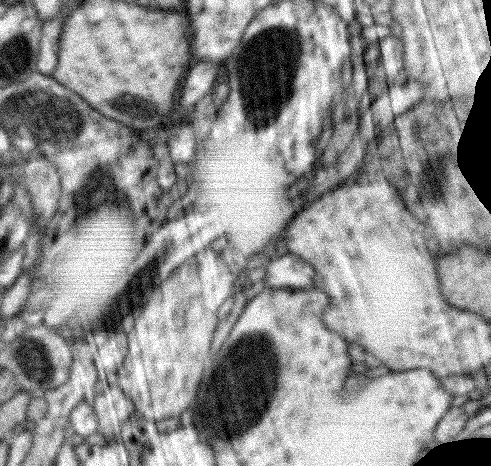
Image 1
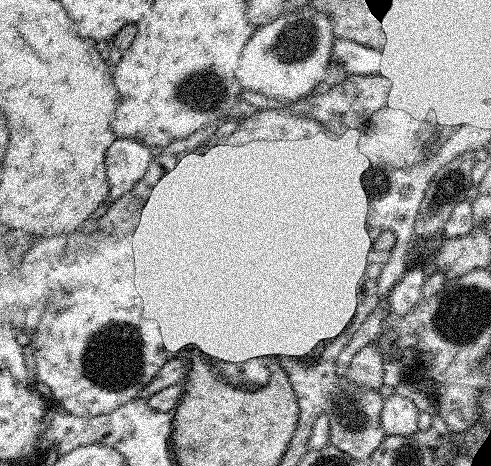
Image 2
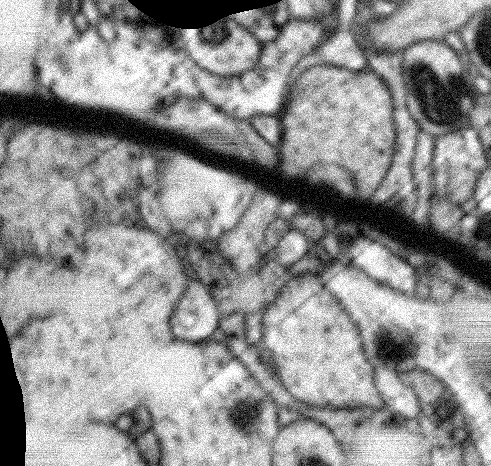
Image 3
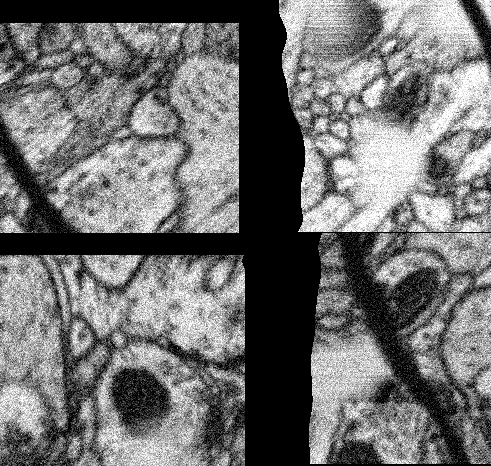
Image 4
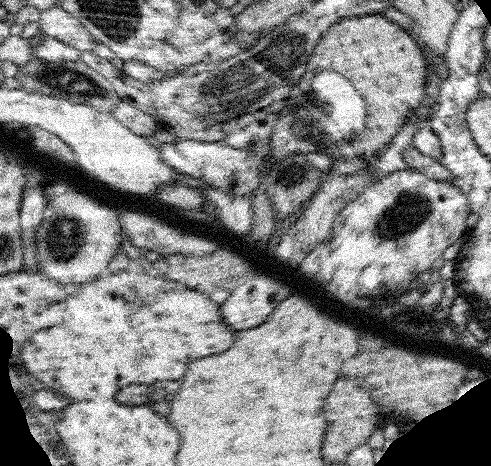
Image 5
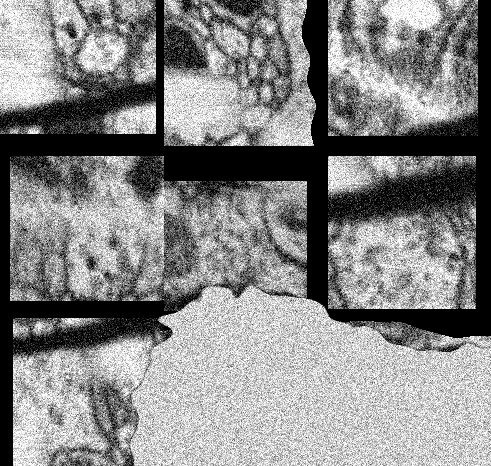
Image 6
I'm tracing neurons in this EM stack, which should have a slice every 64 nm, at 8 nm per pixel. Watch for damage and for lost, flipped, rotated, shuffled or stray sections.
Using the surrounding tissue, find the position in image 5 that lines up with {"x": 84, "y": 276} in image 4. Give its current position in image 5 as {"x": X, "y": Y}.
{"x": 463, "y": 125}

